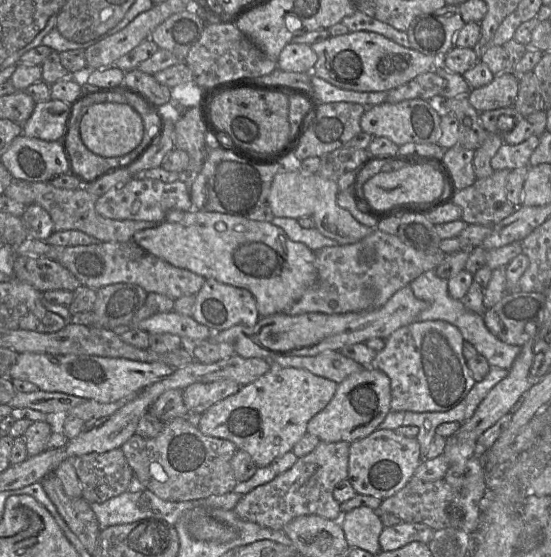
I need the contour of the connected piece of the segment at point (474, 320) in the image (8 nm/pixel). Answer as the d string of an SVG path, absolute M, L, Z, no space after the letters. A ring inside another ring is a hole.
M429 270L417 277L410 284L416 298L429 304L428 309L419 316L419 321L441 320L457 327L463 339L471 343L478 354L484 356L490 367L509 370L521 352L521 347L499 340L486 327L482 316L468 310L461 300L453 299L448 293L448 280L439 278L434 270Z

